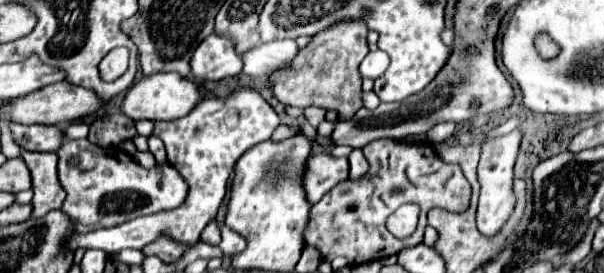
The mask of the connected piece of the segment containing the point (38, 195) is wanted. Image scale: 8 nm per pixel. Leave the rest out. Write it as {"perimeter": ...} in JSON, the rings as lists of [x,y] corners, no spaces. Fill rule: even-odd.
{"perimeter":[[[21,153],[29,173],[31,173],[31,217],[43,217],[53,209],[61,209],[63,187],[59,185],[56,153]]]}

